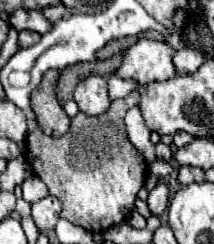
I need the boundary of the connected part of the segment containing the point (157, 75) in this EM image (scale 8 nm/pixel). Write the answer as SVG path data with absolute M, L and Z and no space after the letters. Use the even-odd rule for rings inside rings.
M139 40L123 54L123 64L115 72L121 78L135 78L137 82L165 82L175 78L173 66L175 50L161 40Z

